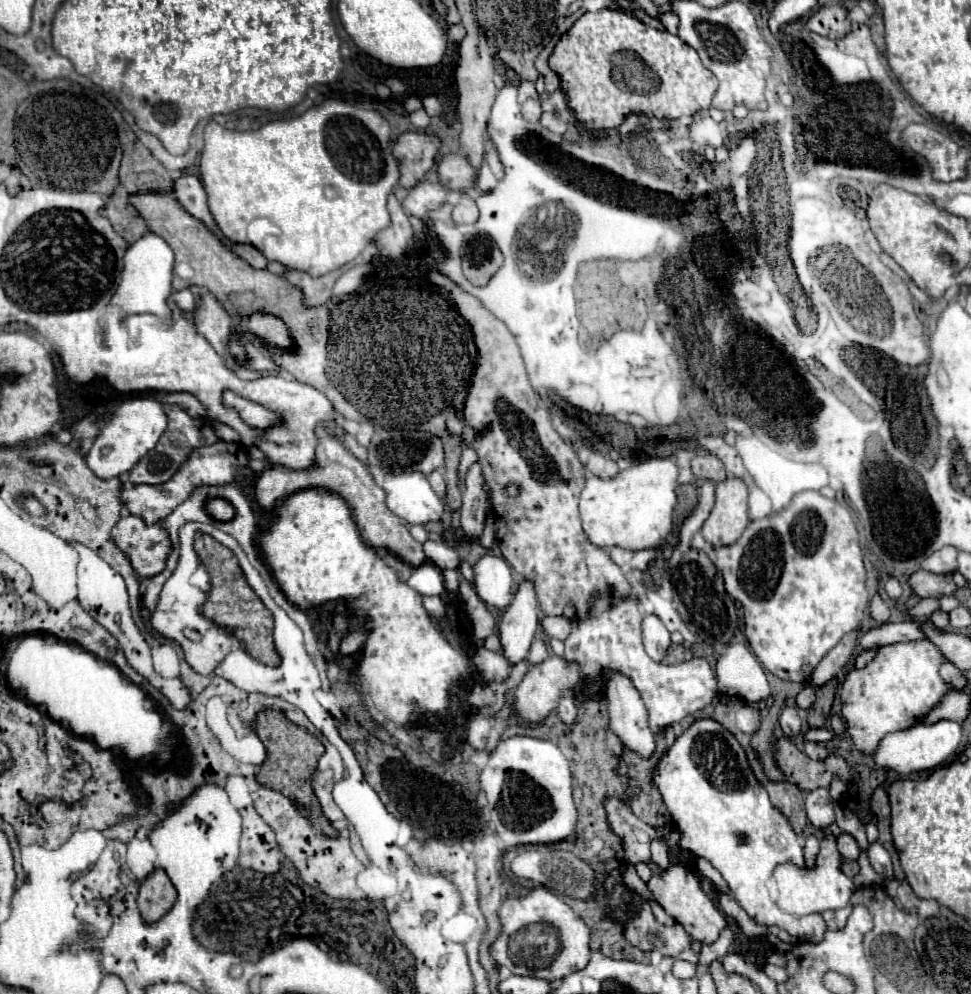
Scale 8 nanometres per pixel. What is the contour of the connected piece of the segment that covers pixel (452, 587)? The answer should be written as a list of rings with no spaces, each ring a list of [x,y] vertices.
[[[446,569],[442,575],[444,575],[446,591],[450,591],[450,593],[456,593],[456,591],[458,591],[458,585],[460,585],[460,579],[458,579],[458,571],[450,571],[450,569]]]

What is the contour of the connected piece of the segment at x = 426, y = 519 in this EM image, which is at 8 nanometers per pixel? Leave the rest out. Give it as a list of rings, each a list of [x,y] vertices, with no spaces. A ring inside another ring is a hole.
[[[424,473],[386,475],[382,489],[386,493],[388,509],[410,525],[440,521],[444,513],[444,503],[432,491]]]

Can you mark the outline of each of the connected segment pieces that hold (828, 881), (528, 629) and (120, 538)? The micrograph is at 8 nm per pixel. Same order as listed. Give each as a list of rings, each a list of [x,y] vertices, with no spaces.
[[[826,835],[820,841],[820,851],[816,857],[814,867],[798,867],[792,863],[780,863],[774,869],[774,881],[776,881],[776,889],[778,889],[778,907],[804,917],[810,913],[822,913],[828,909],[840,909],[844,905],[848,905],[852,893],[856,891],[856,885],[852,883],[850,877],[844,875],[844,871],[840,869],[842,865],[842,855],[836,847],[836,837],[834,835]]]
[[[522,581],[498,625],[504,657],[514,665],[528,655],[538,629],[538,601],[532,581]]]
[[[136,515],[120,517],[112,529],[112,539],[126,553],[140,579],[158,575],[172,551],[168,533],[158,523],[146,525]]]

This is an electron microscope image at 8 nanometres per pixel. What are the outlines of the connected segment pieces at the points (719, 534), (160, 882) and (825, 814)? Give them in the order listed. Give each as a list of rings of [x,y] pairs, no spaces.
[[[728,469],[725,480],[716,485],[716,505],[702,527],[704,539],[714,547],[732,545],[750,523],[748,489],[744,481],[728,475]]]
[[[156,869],[140,885],[138,909],[140,909],[142,919],[148,923],[158,921],[162,915],[166,915],[170,911],[176,897],[178,897],[178,893],[176,893],[170,877],[162,869]]]
[[[814,789],[806,793],[806,815],[814,827],[828,827],[834,823],[834,799],[828,789]]]

